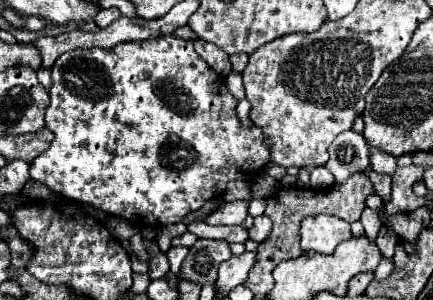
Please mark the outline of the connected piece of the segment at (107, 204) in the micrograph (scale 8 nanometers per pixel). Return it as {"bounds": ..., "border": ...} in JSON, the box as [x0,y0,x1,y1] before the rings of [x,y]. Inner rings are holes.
{"bounds":[29,35,271,227],"border":[[[167,35],[167,37],[157,37],[157,39],[151,39],[151,41],[119,43],[119,45],[115,45],[115,49],[99,49],[99,47],[73,49],[73,51],[63,53],[63,57],[59,57],[59,61],[55,61],[55,65],[51,69],[51,77],[53,77],[53,85],[51,85],[51,91],[49,91],[51,103],[45,111],[45,127],[49,131],[53,131],[55,139],[45,153],[41,153],[39,157],[33,159],[33,163],[29,167],[31,181],[45,183],[49,189],[61,193],[67,199],[89,203],[95,209],[105,211],[109,215],[123,217],[137,227],[155,227],[155,225],[179,223],[183,215],[187,215],[191,211],[197,211],[207,199],[221,195],[231,179],[253,181],[255,175],[271,161],[269,149],[263,143],[261,129],[257,129],[257,127],[245,129],[239,123],[239,119],[235,115],[237,101],[227,91],[225,79],[221,75],[217,75],[203,59],[199,59],[191,41]]]}

